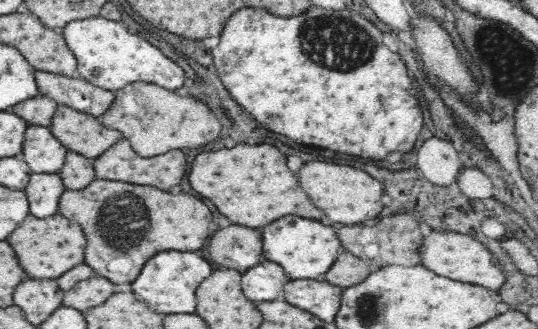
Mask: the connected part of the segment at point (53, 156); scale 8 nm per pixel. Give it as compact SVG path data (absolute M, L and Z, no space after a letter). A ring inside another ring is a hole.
M29 126L23 142L25 162L35 174L59 173L67 158L67 148L45 126Z

